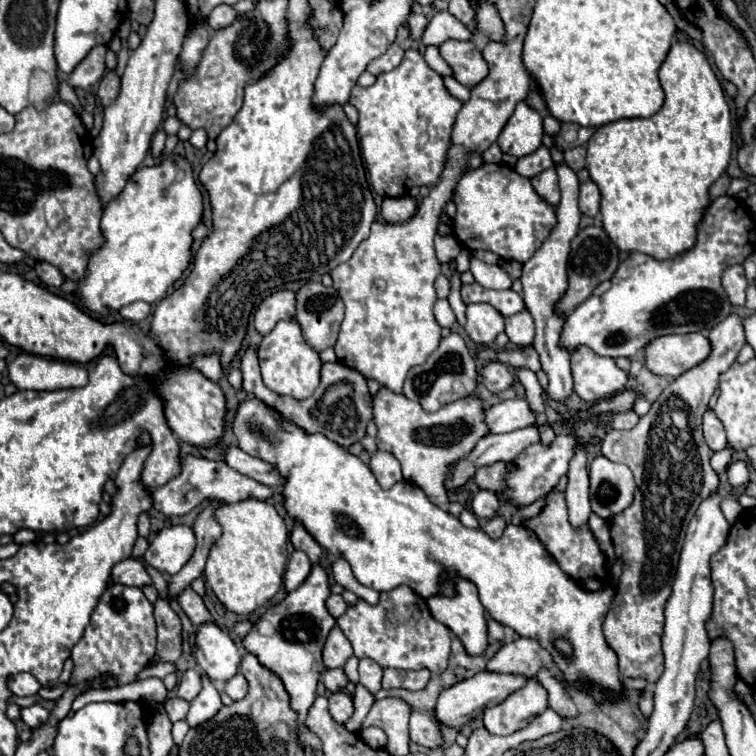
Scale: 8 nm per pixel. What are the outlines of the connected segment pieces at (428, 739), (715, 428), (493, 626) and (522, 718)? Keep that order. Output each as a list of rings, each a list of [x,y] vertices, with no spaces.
[[[410,713],[410,739],[426,747],[438,747],[442,743],[438,721],[426,713]]]
[[[710,409],[704,415],[704,439],[712,451],[722,451],[728,447],[726,431],[724,431],[722,423],[718,421],[718,417],[714,415],[714,411],[710,411]]]
[[[488,619],[488,637],[490,641],[504,641],[504,627],[494,619]]]
[[[528,681],[524,689],[512,693],[508,699],[504,699],[504,703],[498,703],[496,707],[488,707],[488,711],[484,711],[484,727],[492,735],[512,735],[546,709],[546,689],[538,681]]]

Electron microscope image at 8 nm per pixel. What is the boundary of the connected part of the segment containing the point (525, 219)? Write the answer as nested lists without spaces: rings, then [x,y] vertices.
[[[484,163],[476,171],[468,171],[456,185],[454,203],[458,207],[458,213],[454,217],[454,235],[462,243],[462,247],[470,251],[486,249],[500,255],[506,261],[526,263],[542,247],[544,239],[550,235],[552,227],[556,225],[554,209],[534,191],[530,179],[518,175],[506,163]]]

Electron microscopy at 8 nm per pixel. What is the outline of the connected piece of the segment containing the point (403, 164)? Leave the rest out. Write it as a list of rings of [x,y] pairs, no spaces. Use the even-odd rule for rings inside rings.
[[[416,49],[406,51],[400,67],[378,75],[374,85],[354,85],[350,103],[360,113],[356,129],[362,157],[380,197],[402,197],[410,187],[426,185],[432,189],[440,183],[452,145],[450,133],[462,103],[446,91],[442,77],[428,67]]]

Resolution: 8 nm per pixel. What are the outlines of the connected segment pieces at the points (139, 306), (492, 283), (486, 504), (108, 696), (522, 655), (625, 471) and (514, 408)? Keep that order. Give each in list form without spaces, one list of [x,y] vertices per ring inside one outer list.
[[[142,301],[132,303],[132,305],[126,305],[126,307],[120,309],[120,315],[122,315],[126,321],[134,321],[134,323],[146,319],[148,313],[150,313],[150,305],[148,305],[148,303],[142,303]]]
[[[472,257],[470,271],[472,271],[476,283],[480,283],[486,289],[510,289],[512,287],[510,275],[500,265],[488,265],[488,263]]]
[[[478,491],[472,499],[472,511],[480,519],[492,519],[500,507],[498,497],[492,491]]]
[[[150,677],[150,679],[142,679],[142,681],[122,685],[116,689],[90,689],[86,693],[80,693],[72,703],[72,711],[78,711],[86,703],[94,703],[94,701],[140,701],[140,703],[156,701],[156,703],[164,703],[166,695],[168,693],[163,681]]]
[[[528,637],[504,643],[500,651],[488,661],[488,671],[516,673],[526,677],[534,677],[542,667],[554,669],[552,655],[548,655],[548,651],[544,651],[544,647],[536,643],[536,639]]]
[[[598,455],[590,465],[590,503],[592,511],[604,519],[612,519],[632,505],[636,483],[628,465],[614,463]]]
[[[510,399],[488,407],[484,411],[484,423],[488,423],[490,435],[510,433],[534,423],[534,413],[524,399]]]

